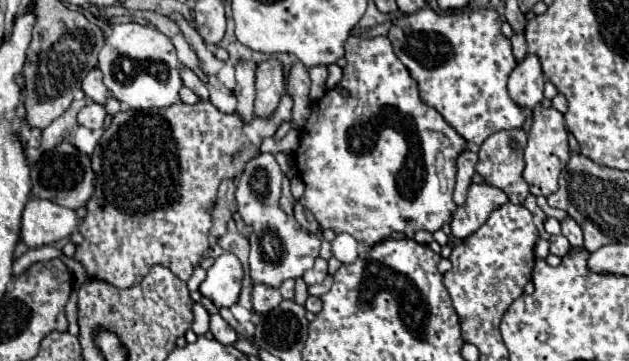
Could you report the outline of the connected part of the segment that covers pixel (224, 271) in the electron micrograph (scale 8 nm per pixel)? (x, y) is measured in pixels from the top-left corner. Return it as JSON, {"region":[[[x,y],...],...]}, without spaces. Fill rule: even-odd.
{"region":[[[223,252],[211,270],[207,270],[207,280],[201,284],[201,292],[215,302],[215,306],[231,306],[239,300],[243,280],[243,268],[237,256]]]}

